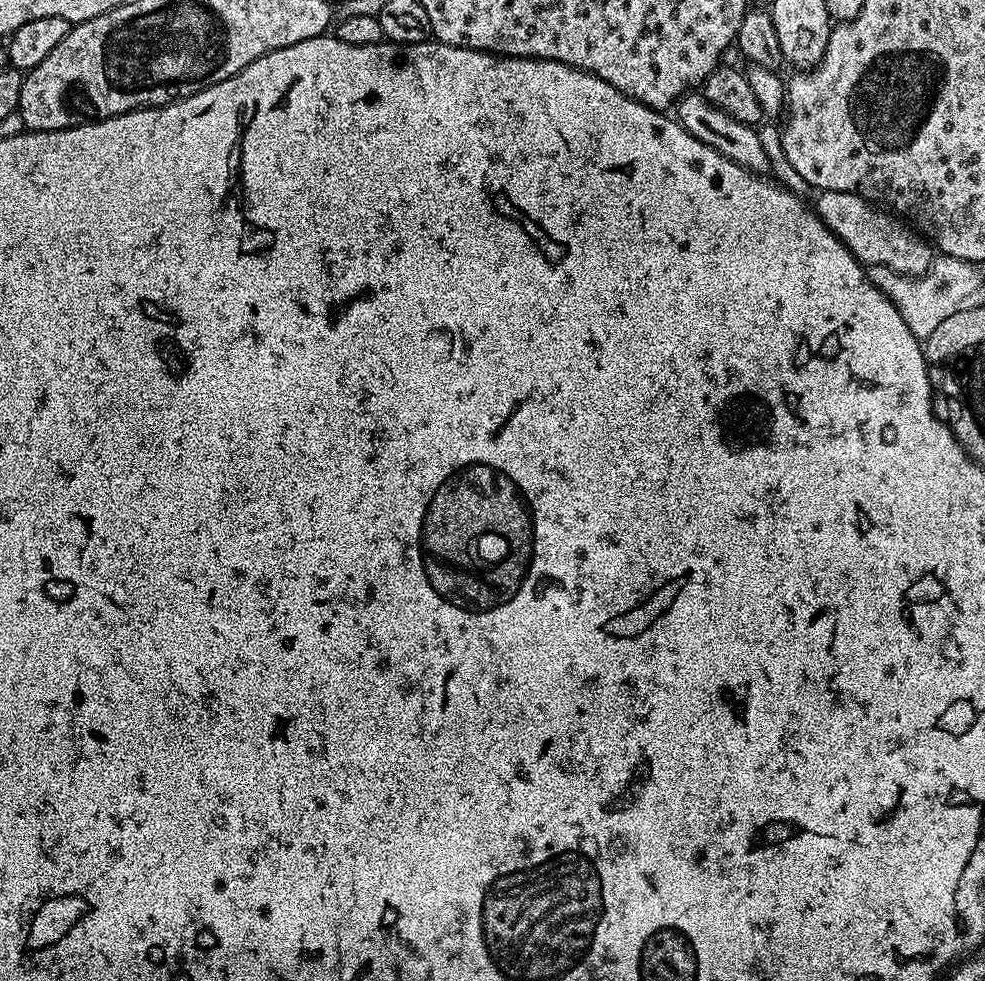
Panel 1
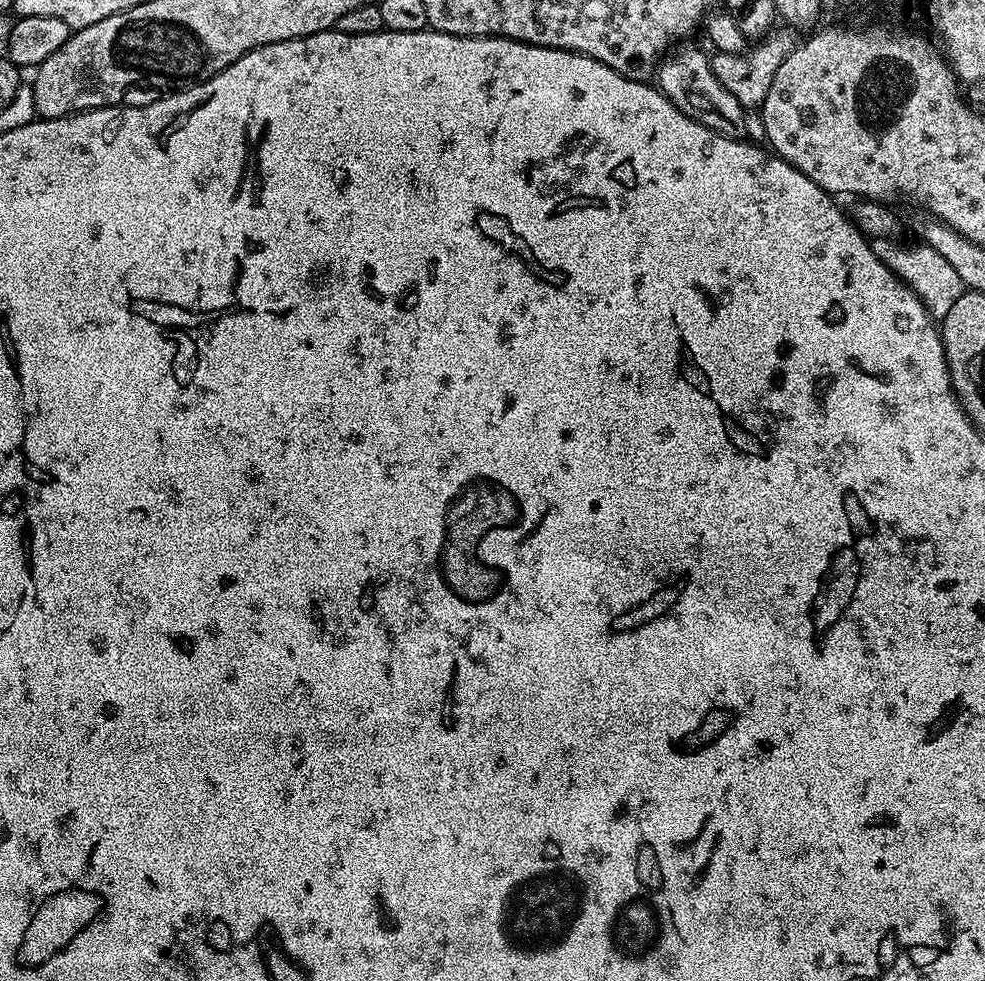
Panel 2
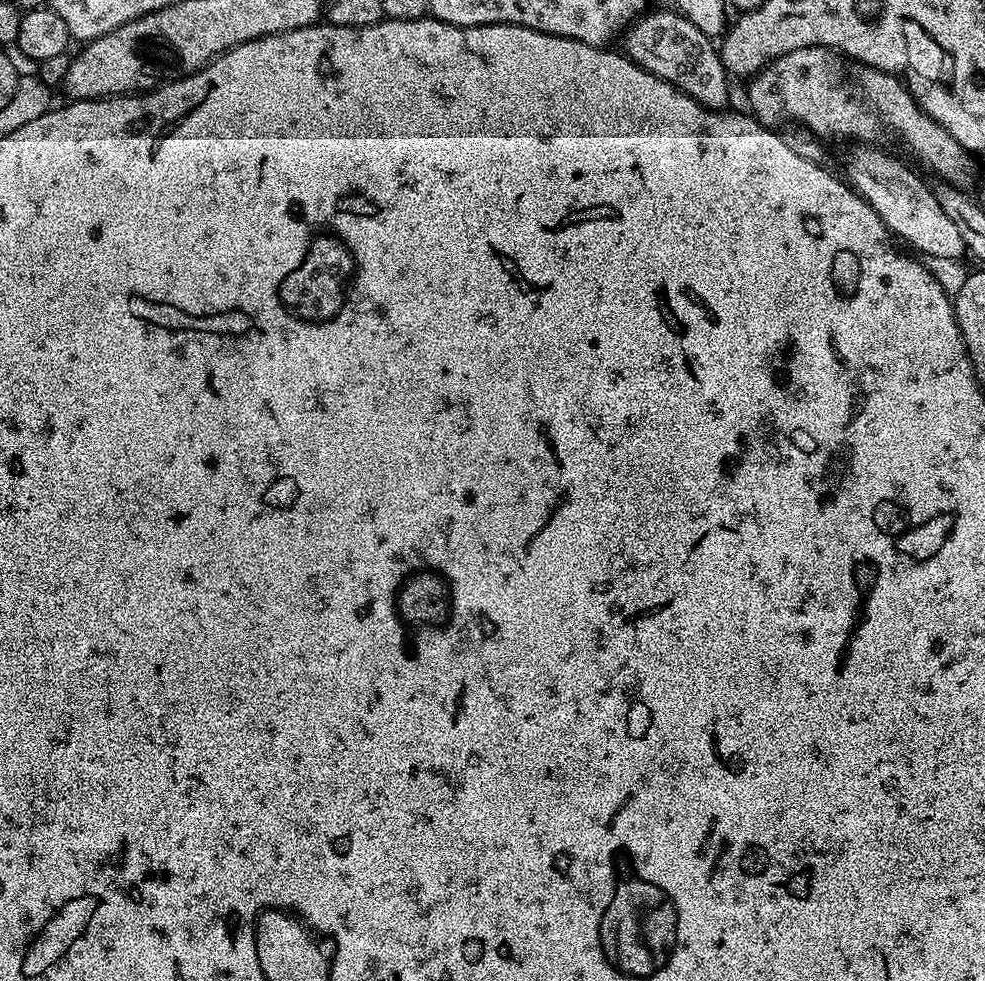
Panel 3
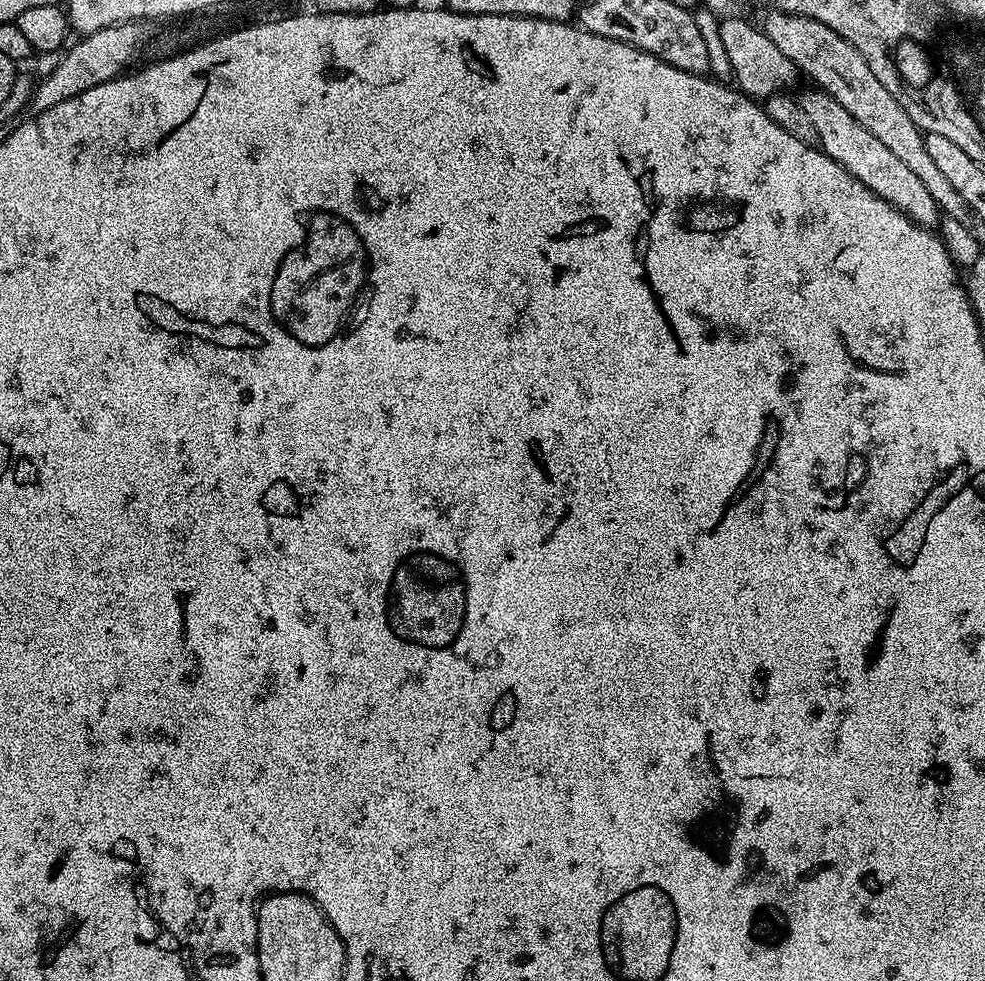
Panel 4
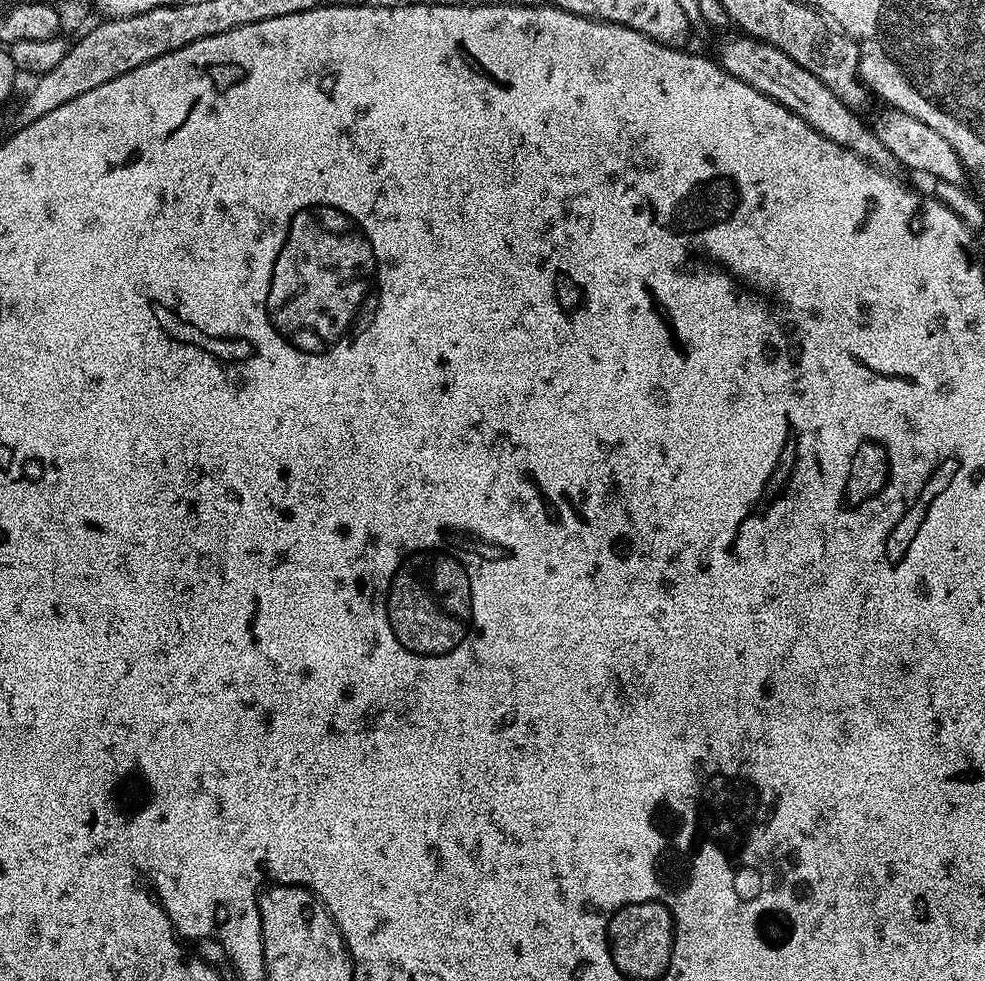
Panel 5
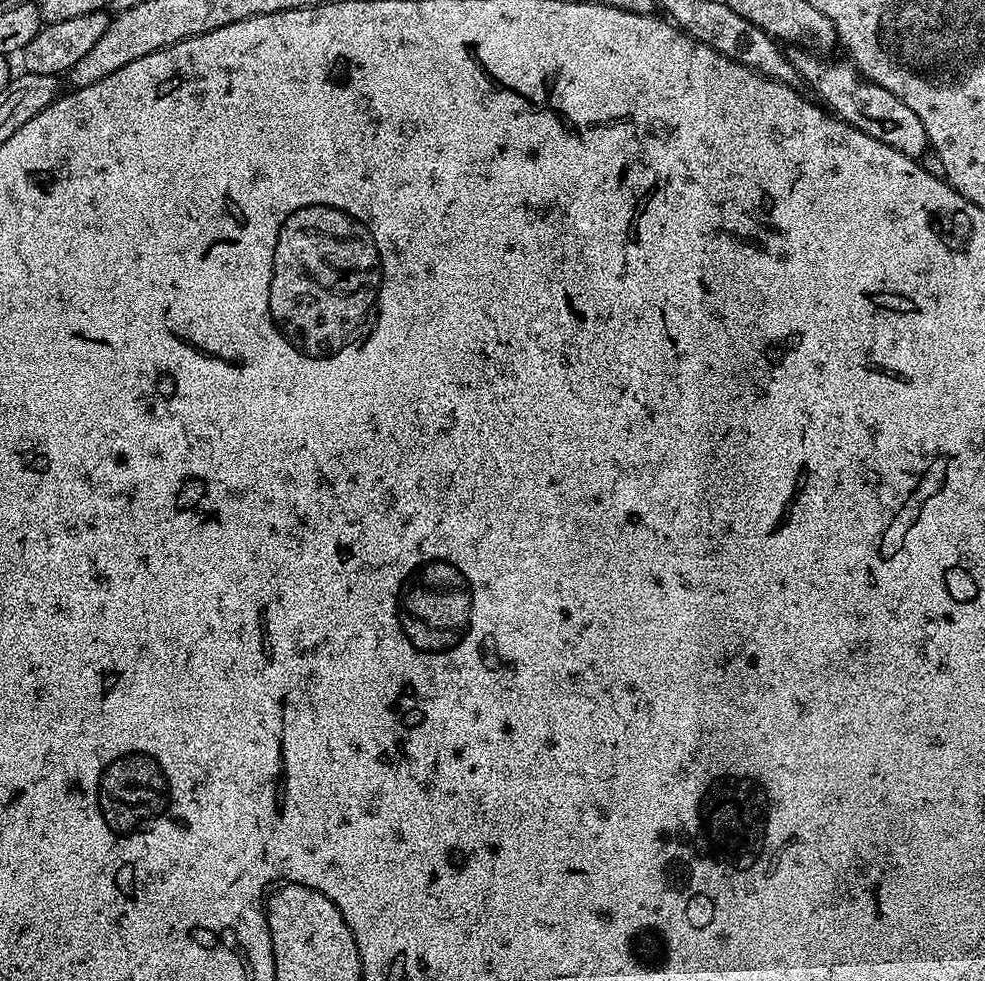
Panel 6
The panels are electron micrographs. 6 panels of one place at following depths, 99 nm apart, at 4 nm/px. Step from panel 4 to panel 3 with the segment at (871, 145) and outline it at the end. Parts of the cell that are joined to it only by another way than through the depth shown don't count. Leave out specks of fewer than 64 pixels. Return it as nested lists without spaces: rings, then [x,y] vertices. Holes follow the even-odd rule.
[[[880,146],[849,147],[852,149],[844,156],[843,175],[850,187],[872,207],[878,218],[882,218],[897,241],[905,240],[910,247],[917,248],[912,250],[921,257],[964,260],[966,249],[962,234],[958,234],[954,221],[943,212],[942,206],[938,206],[938,198],[930,184],[928,188],[915,167],[907,168],[898,157],[876,147]]]

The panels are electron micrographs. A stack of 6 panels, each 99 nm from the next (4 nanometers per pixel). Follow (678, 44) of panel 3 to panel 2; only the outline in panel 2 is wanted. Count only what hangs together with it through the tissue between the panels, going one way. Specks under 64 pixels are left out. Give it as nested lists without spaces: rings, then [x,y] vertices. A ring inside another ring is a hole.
[[[687,44],[676,46],[661,59],[655,73],[654,80],[664,97],[678,110],[682,110],[688,117],[694,118],[699,124],[706,125],[724,136],[739,137],[744,128],[745,109],[736,98],[720,82],[713,72],[711,59],[700,49]]]

